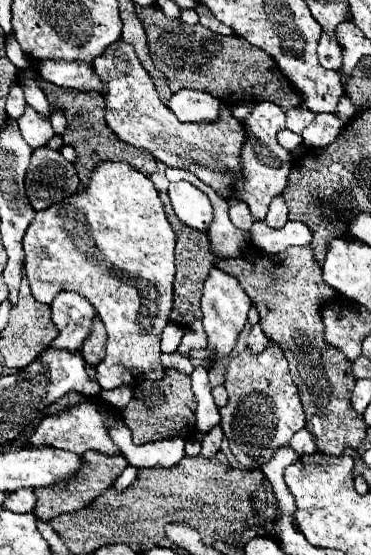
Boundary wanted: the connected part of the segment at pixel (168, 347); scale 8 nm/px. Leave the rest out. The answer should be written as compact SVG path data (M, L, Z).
M168 323L162 333L162 353L174 353L180 345L184 329L178 323Z

